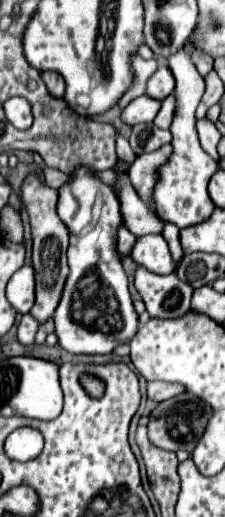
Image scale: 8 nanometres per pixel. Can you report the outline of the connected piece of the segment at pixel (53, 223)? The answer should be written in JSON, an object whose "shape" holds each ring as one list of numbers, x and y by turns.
{"shape":[[33,173,25,179,21,197,27,207,27,213,31,219,31,231,33,231,33,267,35,267,35,281,37,281,37,303,31,307,31,315,39,323,43,323,45,319,49,319,53,315,53,311,61,299,65,279,69,275,69,267,67,267,69,233,67,233,65,225,61,223,61,219,55,215,57,191,47,187]]}

